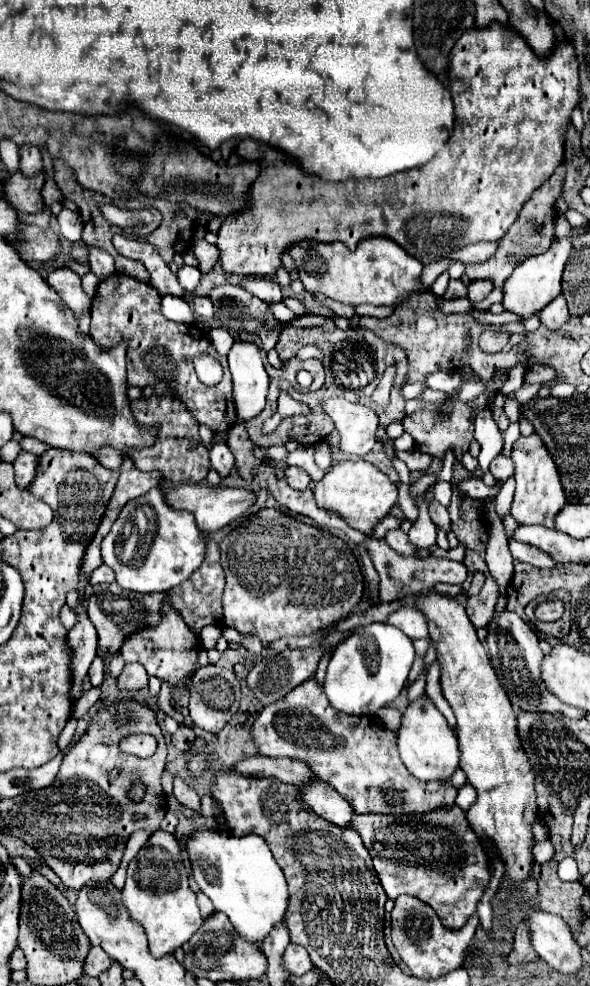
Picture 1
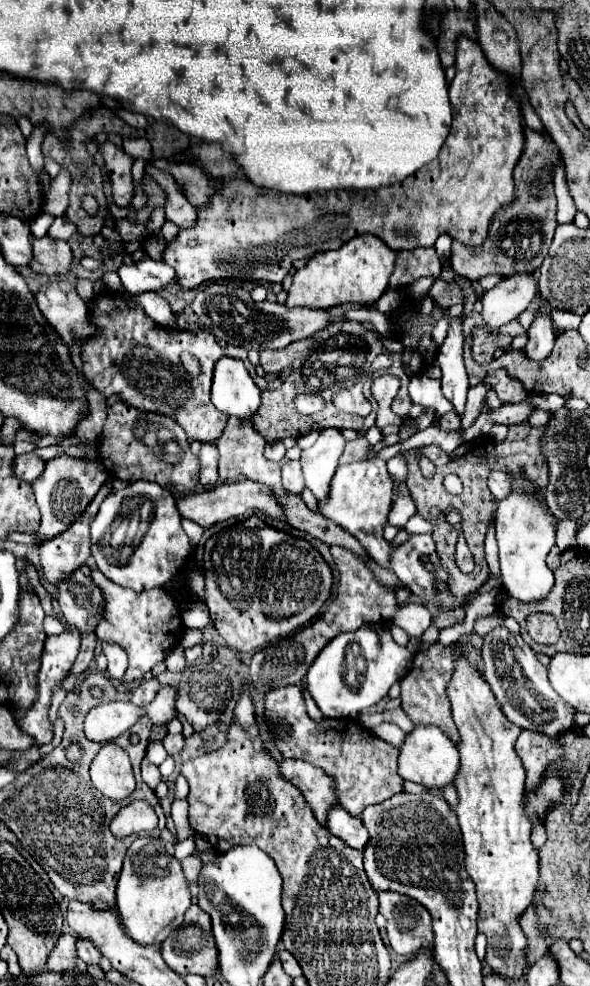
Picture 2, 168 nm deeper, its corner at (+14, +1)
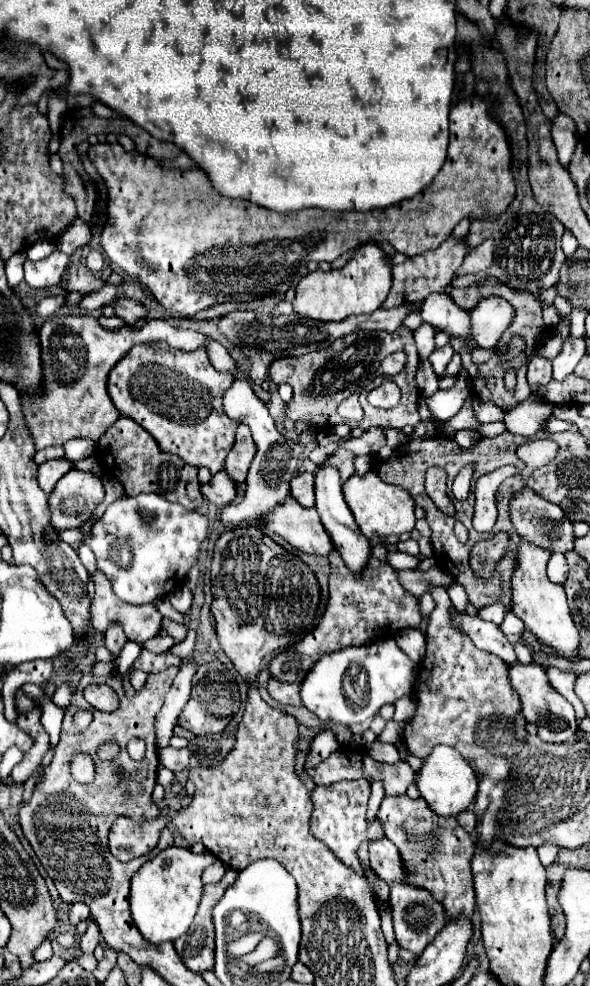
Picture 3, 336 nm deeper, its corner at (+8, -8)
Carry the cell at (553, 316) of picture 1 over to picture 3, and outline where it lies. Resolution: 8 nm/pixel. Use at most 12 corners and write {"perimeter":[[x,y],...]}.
{"perimeter":[[534,356],[528,364],[530,388],[552,380],[552,362]]}

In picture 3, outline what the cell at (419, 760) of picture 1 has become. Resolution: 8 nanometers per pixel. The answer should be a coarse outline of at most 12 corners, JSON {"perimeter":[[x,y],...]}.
{"perimeter":[[434,746],[414,784],[440,816],[476,798],[476,774],[454,748]]}

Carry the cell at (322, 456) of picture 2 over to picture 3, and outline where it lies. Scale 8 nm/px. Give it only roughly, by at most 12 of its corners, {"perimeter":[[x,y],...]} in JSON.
{"perimeter":[[320,464],[316,510],[336,550],[358,574],[370,542],[358,532],[336,466]]}

